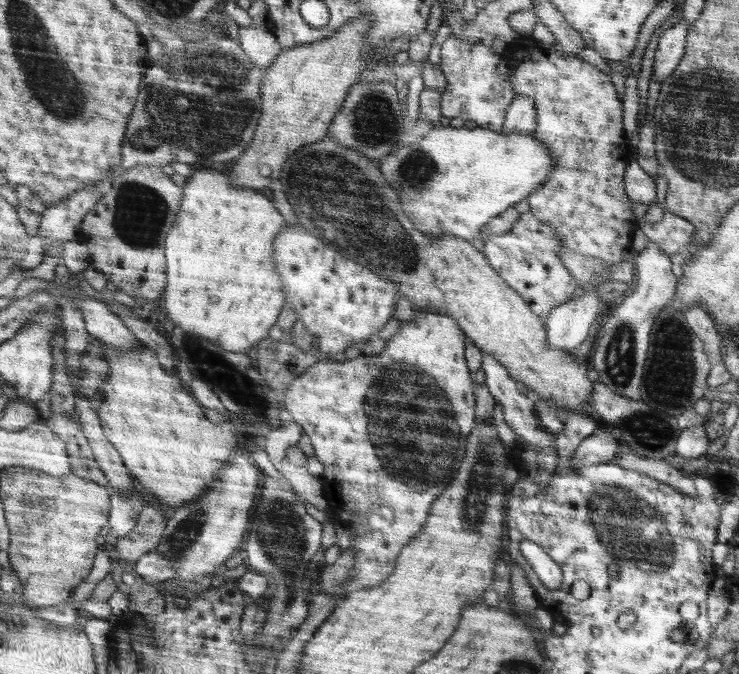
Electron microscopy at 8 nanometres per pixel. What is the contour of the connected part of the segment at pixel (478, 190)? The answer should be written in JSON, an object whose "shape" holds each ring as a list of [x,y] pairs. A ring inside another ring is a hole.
{"shape":[[[440,126],[418,142],[385,155],[378,165],[384,180],[400,192],[408,216],[412,216],[422,232],[431,237],[452,232],[470,241],[486,222],[490,223],[546,183],[555,161],[549,148],[533,134]]]}

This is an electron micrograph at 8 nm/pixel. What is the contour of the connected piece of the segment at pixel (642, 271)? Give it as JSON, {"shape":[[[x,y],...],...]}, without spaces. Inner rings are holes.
{"shape":[[[649,242],[644,250],[637,252],[632,287],[615,303],[601,326],[592,366],[600,375],[600,382],[620,396],[640,400],[640,380],[652,324],[658,312],[669,304],[676,292],[678,278],[672,273],[671,264],[669,255],[660,251],[655,242]]]}

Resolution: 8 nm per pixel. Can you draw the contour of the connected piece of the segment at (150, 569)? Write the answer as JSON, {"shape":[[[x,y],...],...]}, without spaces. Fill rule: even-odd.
{"shape":[[[156,549],[148,552],[140,561],[136,562],[134,568],[144,579],[144,584],[154,586],[179,576],[178,569],[174,568],[174,564],[168,558],[164,558]]]}

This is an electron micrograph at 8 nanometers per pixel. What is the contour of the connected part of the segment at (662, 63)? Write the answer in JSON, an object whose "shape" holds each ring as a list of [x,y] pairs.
{"shape":[[[684,17],[659,33],[655,51],[652,79],[662,82],[675,72],[686,55],[686,41],[690,26]]]}

